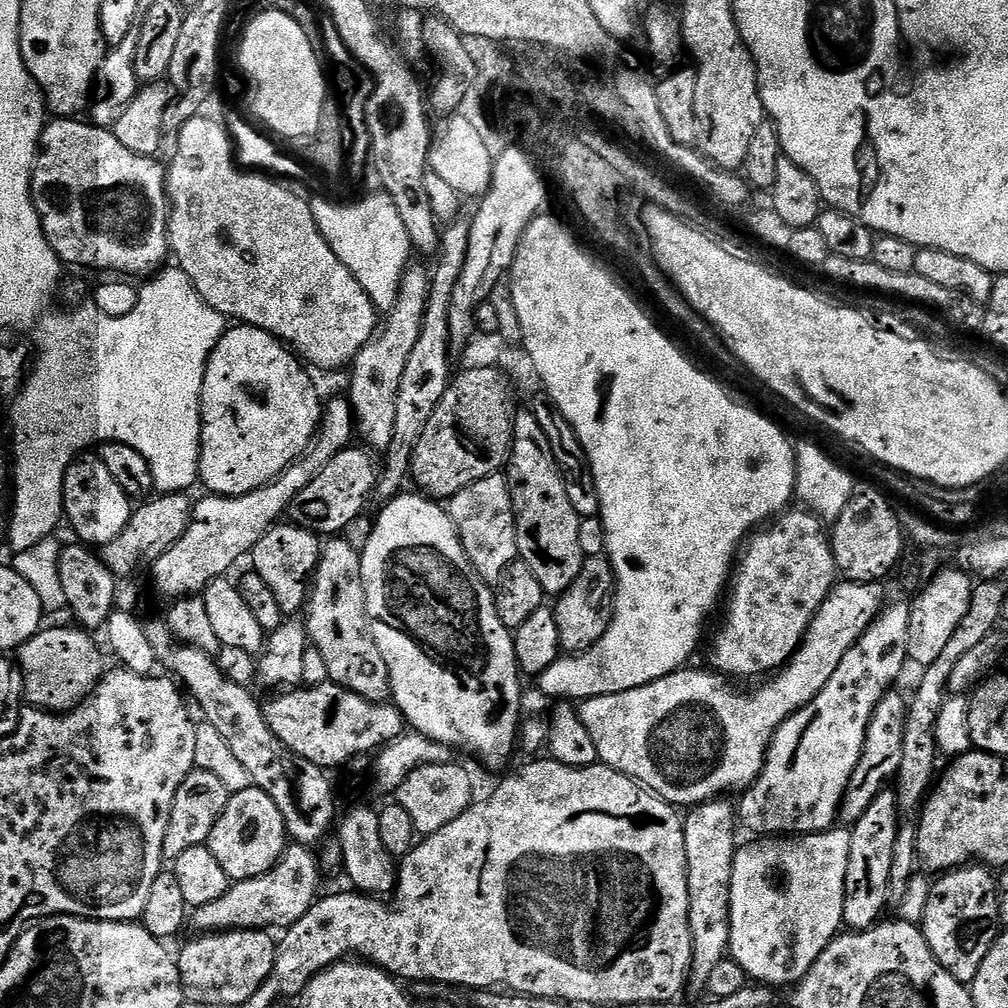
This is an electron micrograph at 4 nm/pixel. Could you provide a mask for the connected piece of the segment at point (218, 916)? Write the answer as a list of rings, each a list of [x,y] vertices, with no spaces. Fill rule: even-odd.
[[[295,842],[285,847],[280,861],[266,874],[258,874],[258,878],[246,878],[229,883],[226,894],[214,902],[206,902],[206,906],[191,909],[190,924],[200,934],[209,932],[235,932],[241,928],[257,930],[283,930],[294,926],[306,910],[315,904],[320,888],[320,868],[316,865],[316,856],[311,847]]]

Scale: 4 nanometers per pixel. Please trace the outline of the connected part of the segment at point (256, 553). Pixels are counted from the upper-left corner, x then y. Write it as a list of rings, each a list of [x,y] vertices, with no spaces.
[[[277,522],[258,538],[250,553],[251,571],[274,593],[285,614],[296,614],[305,607],[310,595],[310,581],[320,565],[321,537],[291,522]]]

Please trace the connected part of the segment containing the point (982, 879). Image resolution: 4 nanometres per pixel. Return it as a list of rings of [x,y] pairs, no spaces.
[[[973,862],[943,873],[930,890],[922,931],[934,958],[938,958],[942,967],[960,984],[971,985],[972,980],[978,978],[986,954],[990,954],[1002,931],[1000,885],[993,869]]]

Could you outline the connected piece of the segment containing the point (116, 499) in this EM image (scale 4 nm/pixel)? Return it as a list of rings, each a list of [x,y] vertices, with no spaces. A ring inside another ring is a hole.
[[[81,454],[72,461],[64,475],[64,514],[66,524],[76,531],[75,539],[79,543],[103,546],[114,542],[132,521],[133,511],[133,501],[128,499],[126,490],[118,486],[110,470],[106,470],[106,462],[102,462],[99,455]]]

